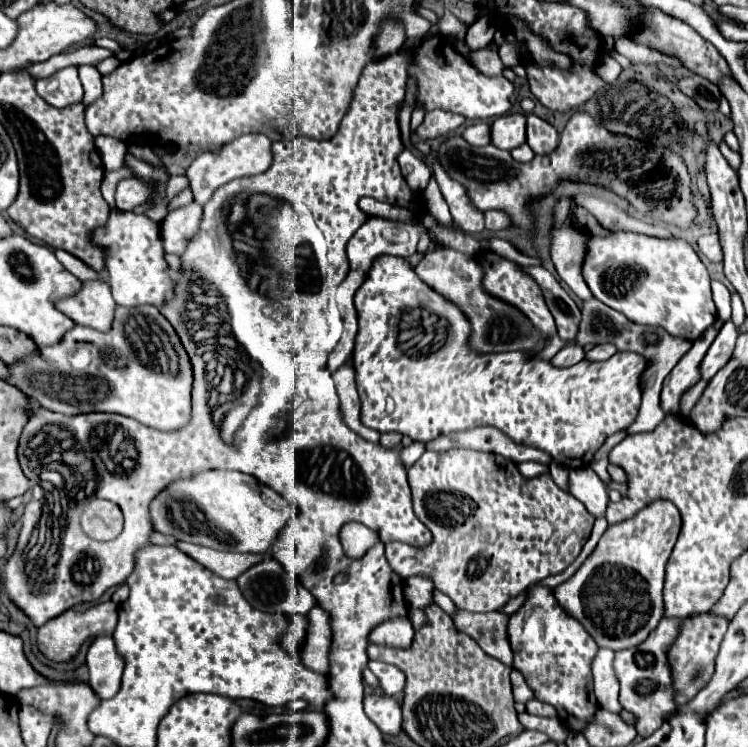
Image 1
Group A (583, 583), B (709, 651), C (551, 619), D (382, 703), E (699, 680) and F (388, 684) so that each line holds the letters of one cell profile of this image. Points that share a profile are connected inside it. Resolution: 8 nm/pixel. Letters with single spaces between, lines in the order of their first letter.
A
B E
C
D
F

